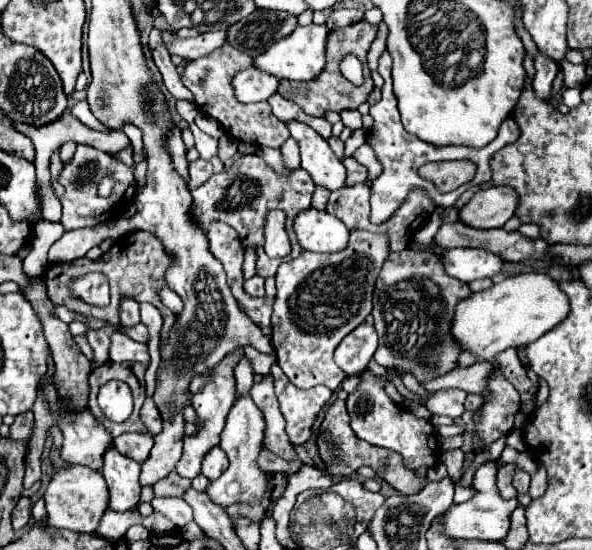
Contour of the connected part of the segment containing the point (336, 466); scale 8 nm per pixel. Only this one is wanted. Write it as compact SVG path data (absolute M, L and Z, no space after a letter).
M335 399L329 409L325 411L325 419L319 427L319 437L317 437L317 449L319 449L319 457L323 459L325 463L325 469L331 477L335 479L345 479L345 477L351 477L353 473L357 473L359 467L371 467L377 477L381 477L383 481L387 481L389 485L393 485L397 491L405 493L405 495L411 495L415 491L419 491L425 481L423 477L417 477L413 471L407 471L403 467L403 461L399 457L399 453L395 451L389 451L389 449L383 449L383 447L375 447L375 445L369 445L367 441L359 439L351 429L349 429L349 413L347 413L347 407L345 407L345 401L341 399Z

